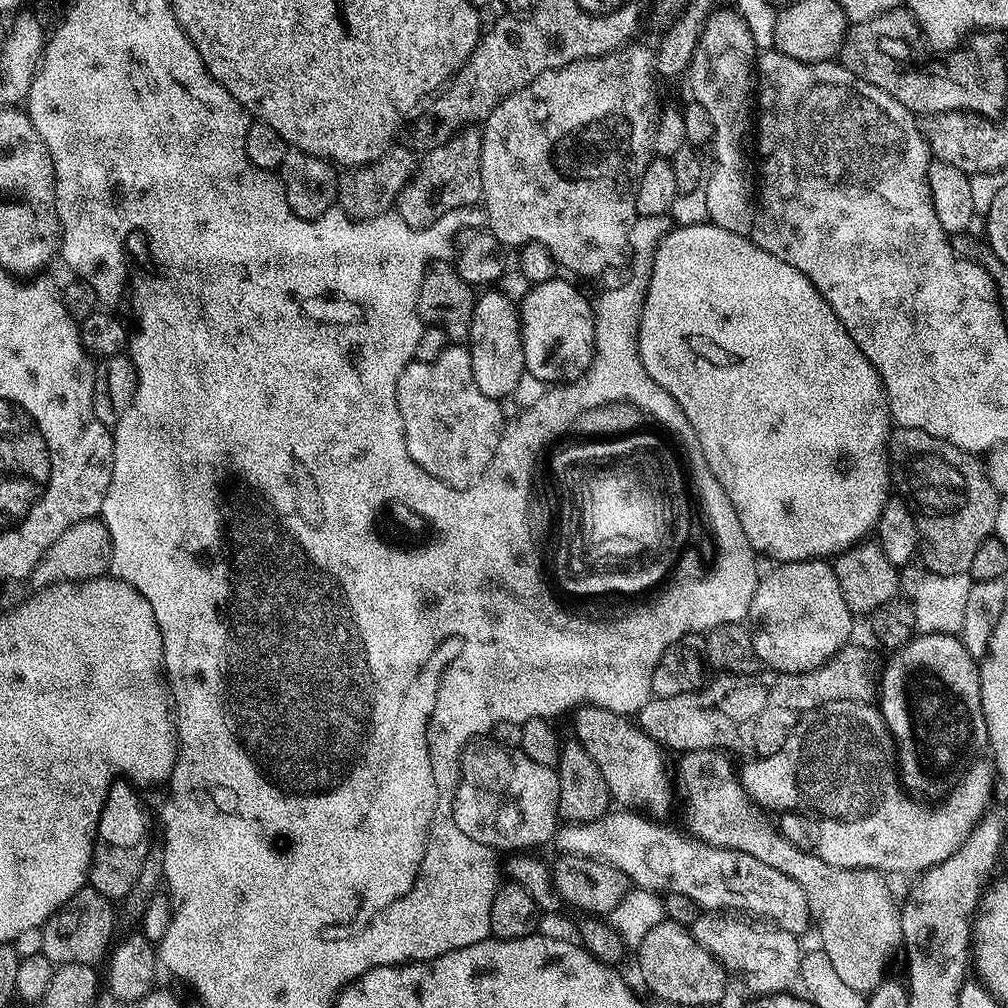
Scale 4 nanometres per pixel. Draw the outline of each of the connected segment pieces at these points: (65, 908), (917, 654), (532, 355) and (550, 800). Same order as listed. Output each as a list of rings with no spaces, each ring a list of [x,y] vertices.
[[[91,886],[79,888],[49,920],[45,920],[39,933],[39,951],[57,966],[62,964],[99,965],[109,955],[114,944],[112,931],[116,928],[116,916],[112,913],[113,901],[106,899]]]
[[[942,632],[920,634],[908,644],[895,649],[889,656],[892,657],[889,658],[888,665],[885,666],[884,672],[882,668],[878,676],[878,707],[880,713],[884,715],[886,726],[894,732],[896,738],[904,740],[904,752],[912,752],[912,748],[916,748],[916,752],[968,752],[968,756],[972,756],[972,752],[980,752],[980,744],[984,744],[984,727],[986,726],[986,718],[982,710],[980,666],[978,661],[966,650],[964,643],[952,634]]]
[[[553,278],[542,282],[541,284],[531,285],[524,296],[524,301],[519,301],[518,311],[520,313],[520,333],[522,334],[522,346],[524,347],[524,366],[530,373],[534,374],[534,378],[542,378],[544,383],[549,386],[555,386],[561,382],[571,382],[583,376],[584,372],[592,366],[592,360],[596,357],[596,318],[594,315],[593,305],[587,300],[574,285],[568,280],[560,280],[561,278]]]
[[[477,738],[468,741],[460,751],[460,780],[456,783],[456,793],[452,803],[452,817],[474,842],[483,844],[489,850],[495,848],[512,848],[508,850],[536,850],[539,844],[544,844],[556,835],[559,814],[559,778],[557,769],[542,766],[542,762],[534,762],[519,747],[507,748],[492,738]]]

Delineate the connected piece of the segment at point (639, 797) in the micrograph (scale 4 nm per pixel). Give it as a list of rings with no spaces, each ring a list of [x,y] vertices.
[[[593,704],[579,705],[571,716],[575,739],[598,764],[611,792],[611,799],[617,805],[640,806],[636,804],[663,802],[664,795],[670,792],[670,772],[664,769],[665,753],[660,745],[655,744],[631,719]]]

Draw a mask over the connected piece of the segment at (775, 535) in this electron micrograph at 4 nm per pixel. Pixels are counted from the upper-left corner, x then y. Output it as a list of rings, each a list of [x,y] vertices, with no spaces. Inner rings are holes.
[[[711,222],[689,228],[673,227],[656,247],[652,277],[640,315],[640,357],[642,366],[646,366],[646,374],[676,399],[690,426],[694,426],[706,462],[730,496],[755,553],[761,557],[769,556],[774,560],[772,562],[780,564],[832,558],[863,541],[867,537],[864,535],[875,529],[882,506],[886,506],[890,495],[888,397],[884,395],[880,375],[874,366],[870,366],[862,350],[858,350],[838,314],[834,314],[806,274],[794,270],[794,266],[786,266],[782,258],[774,258],[774,254],[759,248],[748,236],[727,232]]]

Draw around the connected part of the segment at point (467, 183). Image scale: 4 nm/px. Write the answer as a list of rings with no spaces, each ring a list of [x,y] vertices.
[[[469,126],[460,129],[455,136],[433,152],[427,153],[419,161],[418,169],[413,173],[406,187],[400,191],[400,199],[396,201],[395,211],[407,222],[411,228],[430,228],[442,214],[459,208],[470,208],[481,203],[484,191],[482,190],[482,132],[479,127]]]

